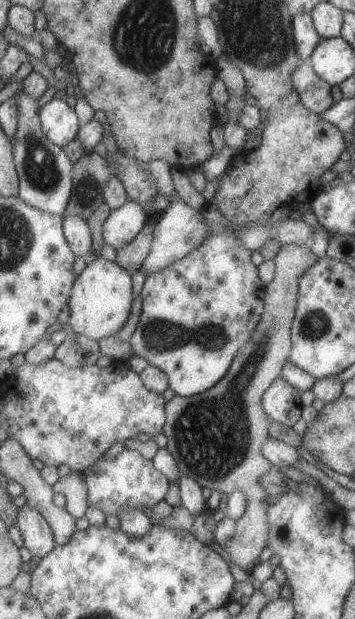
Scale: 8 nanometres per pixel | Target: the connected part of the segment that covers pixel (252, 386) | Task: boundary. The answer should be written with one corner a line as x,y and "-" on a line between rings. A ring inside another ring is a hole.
283,244
273,258
274,274
270,283
263,285
263,309
259,318
259,323
255,327
255,331
251,333
249,341
235,353
233,361
229,364
225,375
212,385
209,389
197,395
197,409
195,409
195,395
193,397
181,397
174,395
166,402
164,407
165,419
161,429
162,434
166,437
166,449
176,463
178,471
181,475
190,477
202,488
207,487
214,494
222,492
230,493
232,491
241,491
245,495
245,509
243,515
235,520
235,531
229,543
222,545
229,559
246,573
256,565
255,559
259,557
259,553
263,551
267,543
267,507
269,504
266,498
269,493
265,489
261,489
259,485
259,477
267,471
272,470
269,461
265,459
261,452
261,445
267,443
269,439
269,417
263,413
261,409
261,396
267,387
271,385
274,379
281,375
281,369
288,360
290,348
290,327
296,308
297,299
297,279
300,275
309,269
318,257
315,257
306,245

